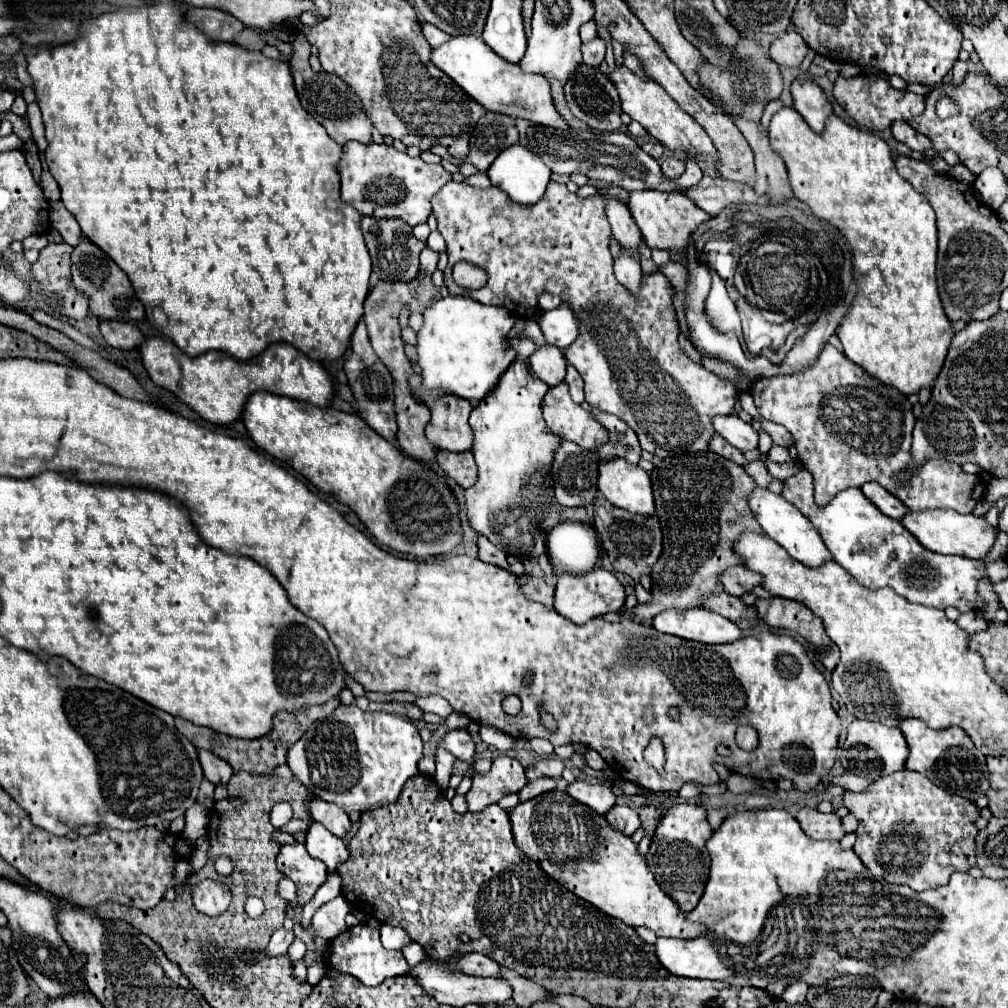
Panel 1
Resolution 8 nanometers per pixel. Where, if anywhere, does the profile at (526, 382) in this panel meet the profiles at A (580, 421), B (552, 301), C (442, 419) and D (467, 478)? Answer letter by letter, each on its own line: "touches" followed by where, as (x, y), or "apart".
A: touches (544, 420)
B: apart
C: touches (471, 428)
D: touches (476, 469)

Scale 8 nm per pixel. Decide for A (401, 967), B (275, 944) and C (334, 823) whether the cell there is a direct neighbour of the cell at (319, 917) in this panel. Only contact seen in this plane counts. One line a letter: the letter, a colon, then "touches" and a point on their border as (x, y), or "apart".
A: touches (337, 935)
B: apart
C: apart

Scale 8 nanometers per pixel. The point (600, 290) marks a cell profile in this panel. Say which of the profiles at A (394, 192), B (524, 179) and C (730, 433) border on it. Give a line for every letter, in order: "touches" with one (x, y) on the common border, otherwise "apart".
A: touches (436, 192)
B: touches (520, 202)
C: touches (715, 417)

